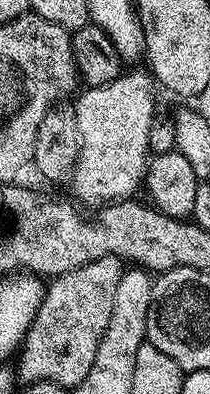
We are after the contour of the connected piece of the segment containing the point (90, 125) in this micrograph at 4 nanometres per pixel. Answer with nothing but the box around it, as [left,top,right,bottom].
[72,73,155,208]

